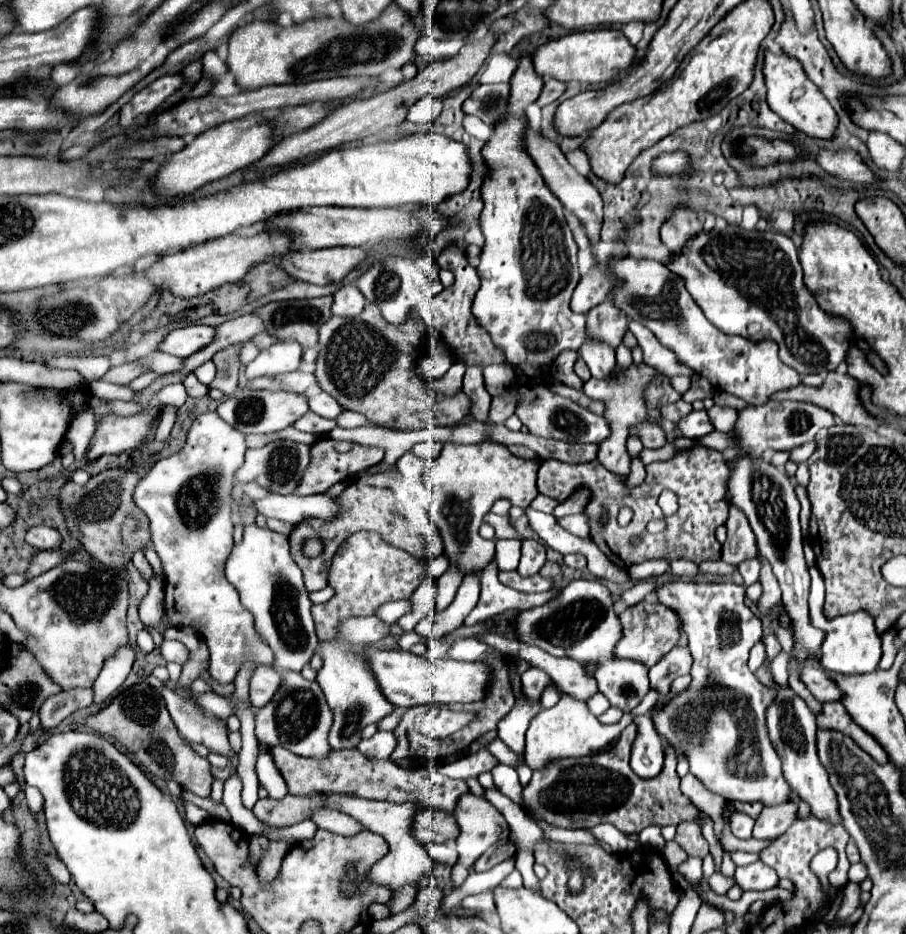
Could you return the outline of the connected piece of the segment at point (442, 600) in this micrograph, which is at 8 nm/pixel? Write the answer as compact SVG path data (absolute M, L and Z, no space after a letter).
M449 566L447 572L437 580L437 600L435 600L435 612L443 612L455 598L457 588L463 580L461 570L457 570L457 566Z

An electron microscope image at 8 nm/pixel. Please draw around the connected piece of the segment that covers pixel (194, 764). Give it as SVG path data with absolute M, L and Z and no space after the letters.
M147 682L135 684L129 690L115 696L111 704L101 708L97 714L87 716L85 724L97 734L109 734L117 742L121 742L127 748L127 752L153 776L159 776L163 780L175 780L183 790L201 798L207 798L211 794L213 776L209 772L211 766L207 758L201 758L179 736L161 694Z

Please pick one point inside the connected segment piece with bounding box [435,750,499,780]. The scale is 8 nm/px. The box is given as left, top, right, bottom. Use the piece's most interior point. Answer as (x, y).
(472, 765)

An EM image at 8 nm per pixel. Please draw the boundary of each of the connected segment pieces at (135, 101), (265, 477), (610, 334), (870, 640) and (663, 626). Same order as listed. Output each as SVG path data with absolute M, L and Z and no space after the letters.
M165 74L165 76L157 78L157 80L151 82L145 90L139 90L139 92L121 108L121 120L119 120L119 124L121 124L123 128L129 128L137 116L155 112L173 92L177 92L179 88L183 88L185 82L187 82L187 80L183 78L183 74Z
M277 440L257 450L247 450L245 464L237 472L239 482L257 482L259 486L277 492L277 494L293 494L297 488L305 466L309 464L309 446L293 440Z
M605 298L605 302L589 310L587 336L617 348L625 330L627 330L627 318L625 314L621 314L621 310L617 310L613 298Z
M859 610L853 614L843 614L833 620L829 620L829 626L825 628L827 636L821 648L821 666L825 670L841 672L841 674L865 674L877 670L877 664L881 660L881 636L877 634L873 626L873 616Z
M641 600L639 604L635 604L635 606L627 608L625 612L621 612L619 618L621 618L623 634L621 634L621 642L617 642L617 648L613 648L613 656L617 656L617 658L637 660L637 662L645 664L647 668L651 668L673 646L677 646L677 640L679 640L679 618L669 606L663 606L661 602Z

